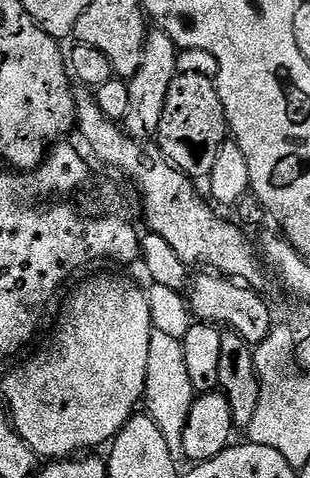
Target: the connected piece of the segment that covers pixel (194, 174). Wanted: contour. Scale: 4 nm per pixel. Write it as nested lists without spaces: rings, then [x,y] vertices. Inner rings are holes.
[[[183,49],[179,52],[176,75],[172,79],[172,87],[168,87],[164,119],[160,119],[156,145],[171,165],[191,179],[209,178],[212,166],[216,164],[216,155],[228,139],[217,80],[218,64],[212,55],[208,55],[208,51]]]

